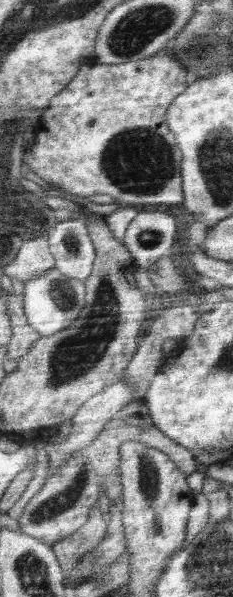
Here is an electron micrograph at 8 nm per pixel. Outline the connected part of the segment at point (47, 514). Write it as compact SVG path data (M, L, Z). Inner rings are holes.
M144 399L136 400L117 411L112 421L105 426L98 437L94 438L94 441L90 442L90 445L74 451L69 455L68 463L57 467L57 473L48 477L46 487L42 486L42 495L38 495L38 499L30 499L30 507L25 507L24 513L17 520L20 525L18 531L42 540L42 543L52 545L54 541L60 541L62 537L72 535L88 521L90 509L98 505L100 495L106 495L111 502L114 499L121 499L124 494L124 484L121 482L120 443L129 442L132 439L142 441L164 452L186 475L194 473L197 469L193 452L156 426L149 415Z

